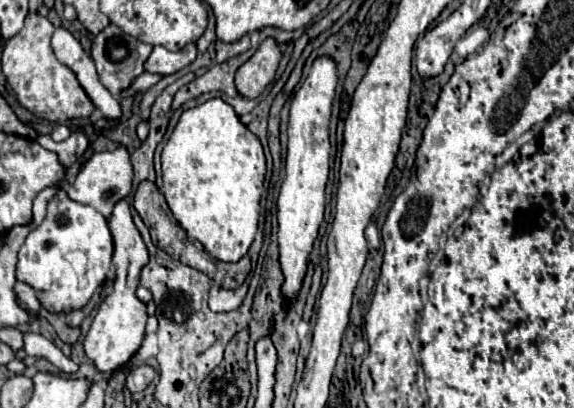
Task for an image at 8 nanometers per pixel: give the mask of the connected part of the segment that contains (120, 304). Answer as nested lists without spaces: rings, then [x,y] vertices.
[[[119,201],[113,209],[111,221],[111,235],[113,235],[114,252],[113,263],[116,267],[115,285],[113,293],[103,299],[99,305],[93,323],[85,335],[83,349],[91,361],[95,361],[97,369],[109,378],[115,369],[129,363],[129,359],[139,351],[143,337],[145,337],[145,325],[147,325],[147,305],[135,295],[135,289],[139,285],[140,271],[149,262],[149,254],[133,219],[127,201]]]

